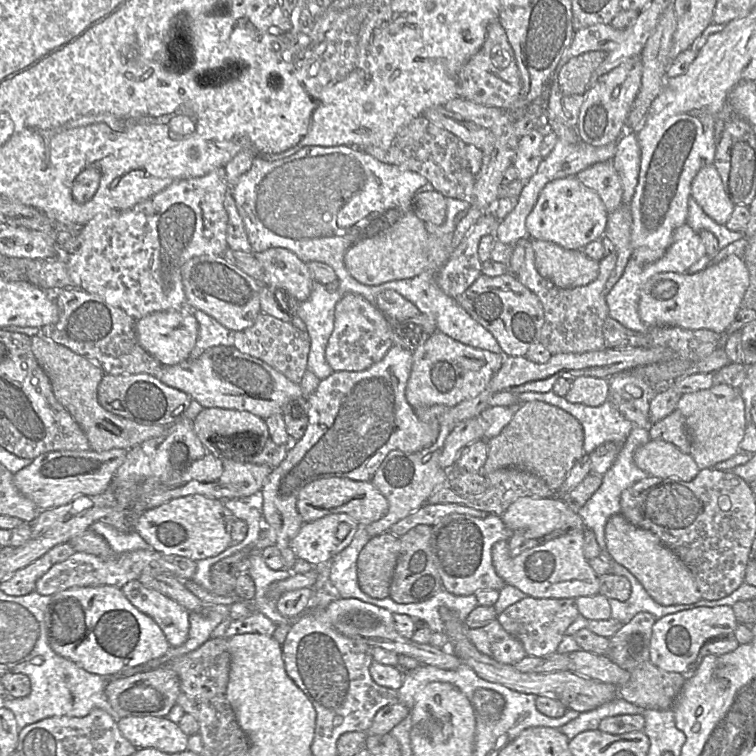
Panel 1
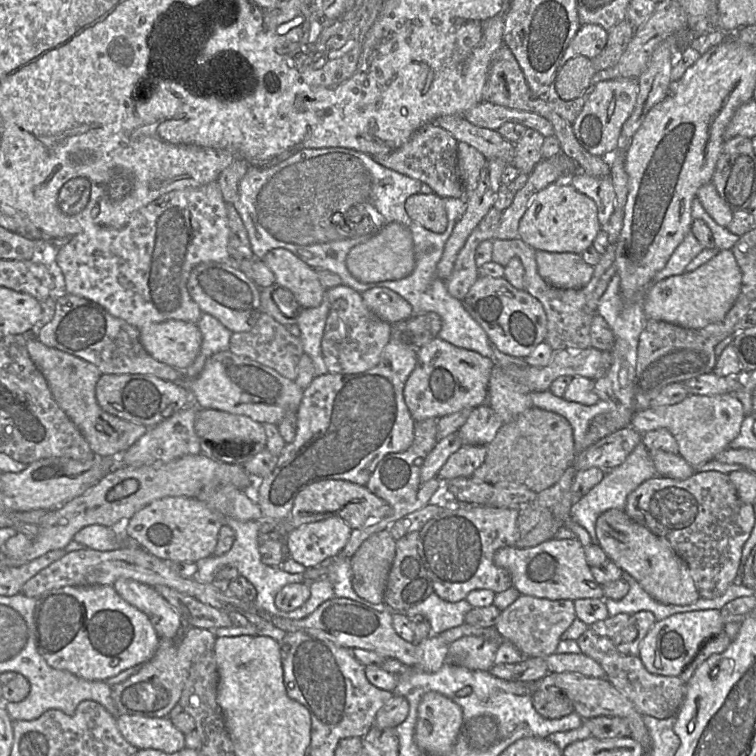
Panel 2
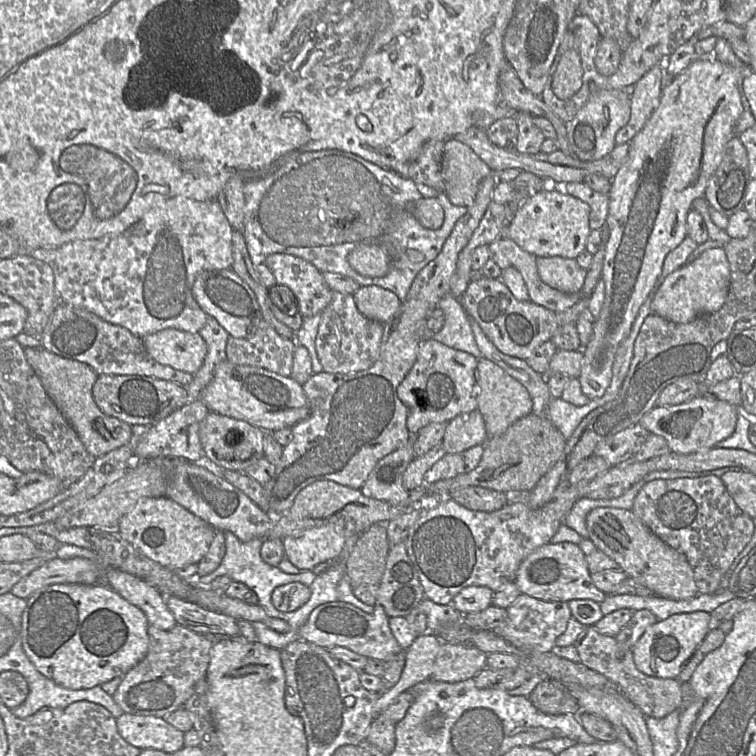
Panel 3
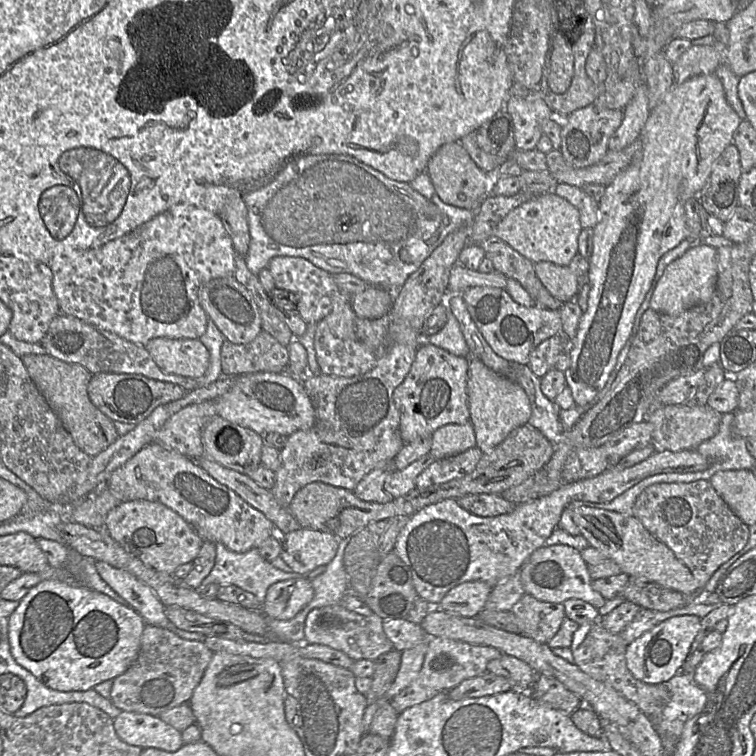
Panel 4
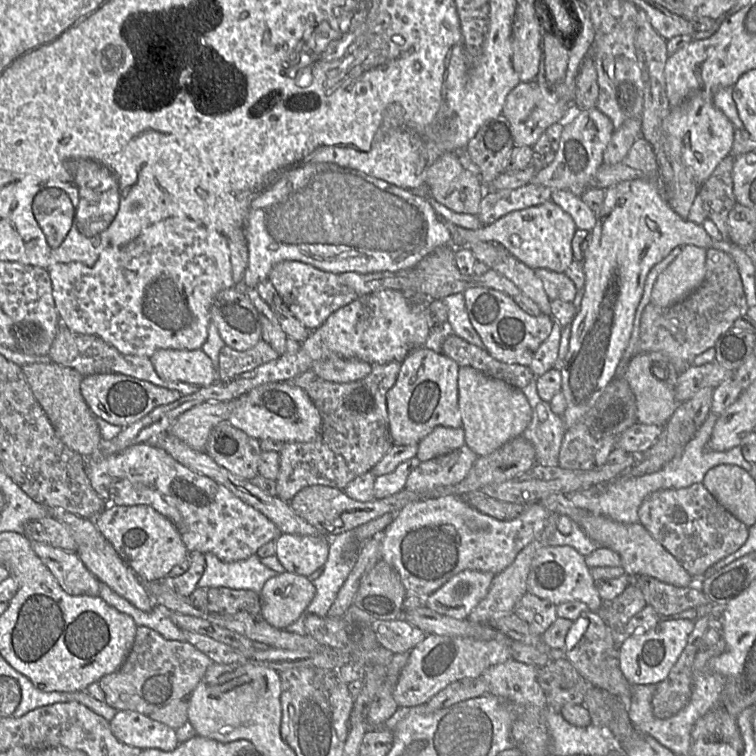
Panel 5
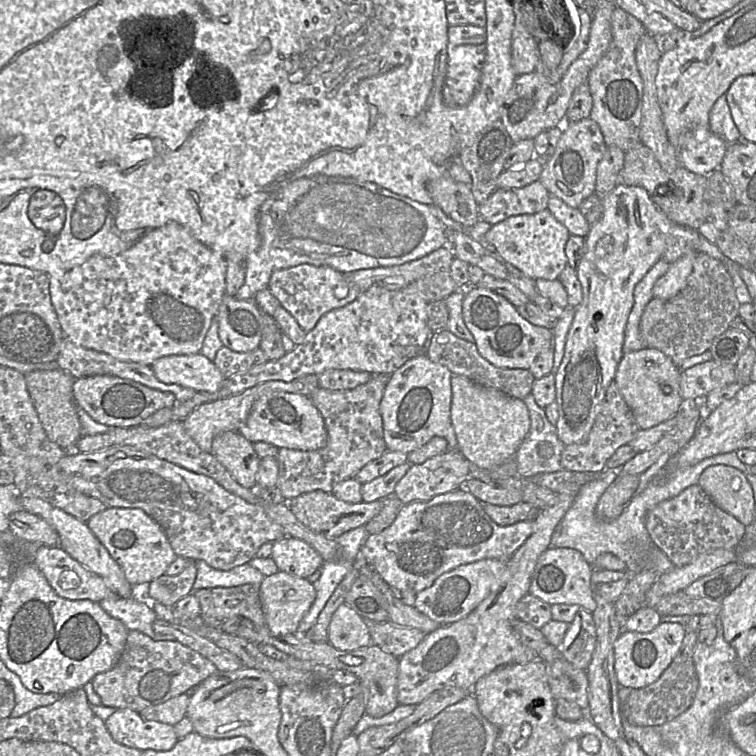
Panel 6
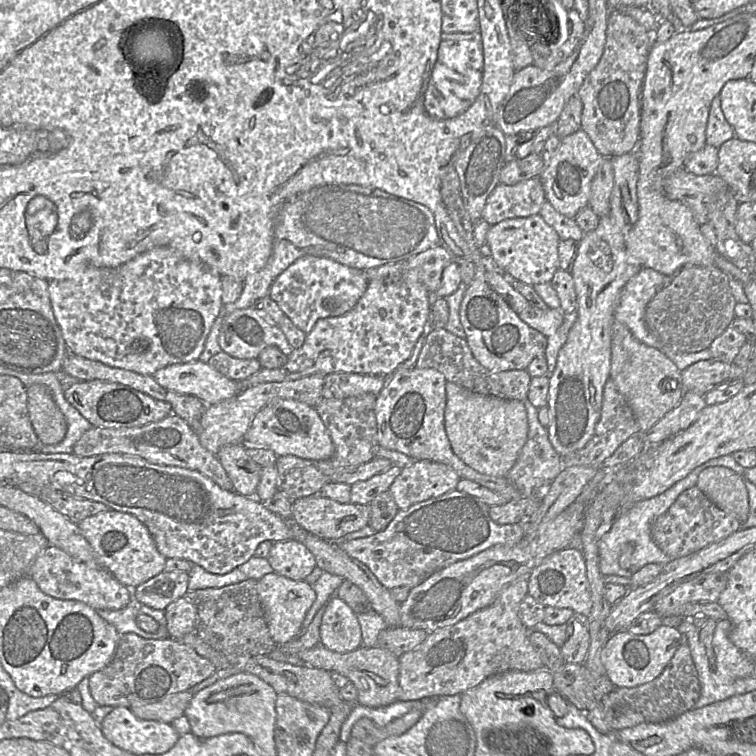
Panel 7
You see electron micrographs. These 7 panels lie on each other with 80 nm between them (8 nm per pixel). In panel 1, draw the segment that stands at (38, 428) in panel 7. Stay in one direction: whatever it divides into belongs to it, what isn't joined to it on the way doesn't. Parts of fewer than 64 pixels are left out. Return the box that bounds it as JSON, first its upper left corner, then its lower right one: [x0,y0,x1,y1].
[31,334,168,452]

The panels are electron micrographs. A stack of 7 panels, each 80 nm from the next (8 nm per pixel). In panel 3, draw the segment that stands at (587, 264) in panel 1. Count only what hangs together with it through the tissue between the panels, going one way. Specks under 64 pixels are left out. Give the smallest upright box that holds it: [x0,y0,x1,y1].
[536,257,587,294]

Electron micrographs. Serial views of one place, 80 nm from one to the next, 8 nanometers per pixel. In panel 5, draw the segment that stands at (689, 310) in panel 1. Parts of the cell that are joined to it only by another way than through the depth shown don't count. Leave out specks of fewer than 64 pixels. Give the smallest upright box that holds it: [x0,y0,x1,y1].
[650,246,707,307]

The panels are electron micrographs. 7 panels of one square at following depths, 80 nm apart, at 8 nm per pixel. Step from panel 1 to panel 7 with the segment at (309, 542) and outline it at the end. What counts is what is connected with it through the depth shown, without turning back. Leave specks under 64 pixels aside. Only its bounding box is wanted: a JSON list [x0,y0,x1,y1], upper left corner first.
[267,539,316,580]

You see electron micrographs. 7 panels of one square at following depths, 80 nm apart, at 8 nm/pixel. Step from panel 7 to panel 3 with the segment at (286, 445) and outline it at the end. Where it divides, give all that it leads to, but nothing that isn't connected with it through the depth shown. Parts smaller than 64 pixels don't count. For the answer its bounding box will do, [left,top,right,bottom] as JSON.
[200,360,309,430]

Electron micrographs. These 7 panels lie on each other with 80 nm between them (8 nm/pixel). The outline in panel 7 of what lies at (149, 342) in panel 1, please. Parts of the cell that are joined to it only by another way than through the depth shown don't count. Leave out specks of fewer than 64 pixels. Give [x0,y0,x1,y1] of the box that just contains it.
[152,360,243,405]

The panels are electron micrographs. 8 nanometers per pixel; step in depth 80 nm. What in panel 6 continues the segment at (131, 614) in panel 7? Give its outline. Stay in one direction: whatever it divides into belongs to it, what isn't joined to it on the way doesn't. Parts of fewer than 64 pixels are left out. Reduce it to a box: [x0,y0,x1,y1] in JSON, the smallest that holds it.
[99,595,175,641]

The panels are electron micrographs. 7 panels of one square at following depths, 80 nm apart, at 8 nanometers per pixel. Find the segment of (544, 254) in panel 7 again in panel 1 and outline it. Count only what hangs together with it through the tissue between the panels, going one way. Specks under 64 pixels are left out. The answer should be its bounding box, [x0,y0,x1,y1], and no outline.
[526,176,609,250]

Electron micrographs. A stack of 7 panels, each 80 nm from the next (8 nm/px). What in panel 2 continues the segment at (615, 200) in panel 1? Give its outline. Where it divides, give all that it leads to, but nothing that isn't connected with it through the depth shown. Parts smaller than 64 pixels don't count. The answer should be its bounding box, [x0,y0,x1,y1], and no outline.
[567,172,616,227]

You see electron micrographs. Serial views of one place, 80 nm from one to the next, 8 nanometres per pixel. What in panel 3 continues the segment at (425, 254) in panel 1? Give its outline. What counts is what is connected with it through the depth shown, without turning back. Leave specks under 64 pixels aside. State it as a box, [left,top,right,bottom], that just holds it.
[348,242,391,277]

